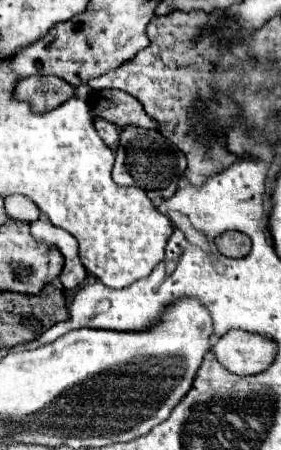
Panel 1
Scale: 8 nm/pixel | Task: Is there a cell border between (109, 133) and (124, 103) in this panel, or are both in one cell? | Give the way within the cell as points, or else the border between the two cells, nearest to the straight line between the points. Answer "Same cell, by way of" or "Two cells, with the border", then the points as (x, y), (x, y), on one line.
Two cells, with the border (93, 119), (99, 117), (103, 118), (104, 120), (111, 122), (112, 124), (114, 124), (114, 126), (117, 126), (119, 129), (121, 129)

